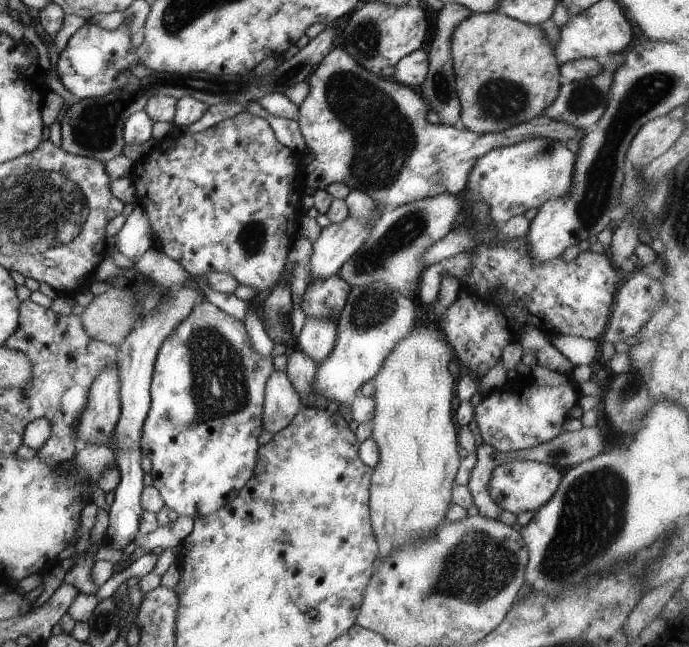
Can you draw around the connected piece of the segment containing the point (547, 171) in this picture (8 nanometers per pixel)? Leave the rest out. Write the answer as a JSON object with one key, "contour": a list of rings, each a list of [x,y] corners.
{"contour":[[[539,137],[528,138],[527,140],[522,140],[518,143],[506,147],[491,149],[489,150],[489,152],[486,152],[483,156],[480,156],[479,160],[477,160],[477,162],[471,167],[471,172],[468,174],[465,186],[465,189],[468,190],[468,193],[465,198],[460,198],[464,200],[470,200],[470,210],[473,208],[472,202],[475,202],[475,200],[482,200],[483,202],[486,202],[487,204],[489,204],[489,216],[491,218],[491,222],[505,223],[505,221],[508,218],[511,218],[511,216],[515,216],[516,214],[523,214],[528,208],[539,208],[547,199],[551,199],[553,197],[557,198],[565,194],[567,192],[567,189],[569,188],[569,185],[571,184],[571,177],[575,159],[576,154],[571,153],[571,151],[569,151],[567,147],[562,147],[558,141],[551,141],[549,139]]]}

